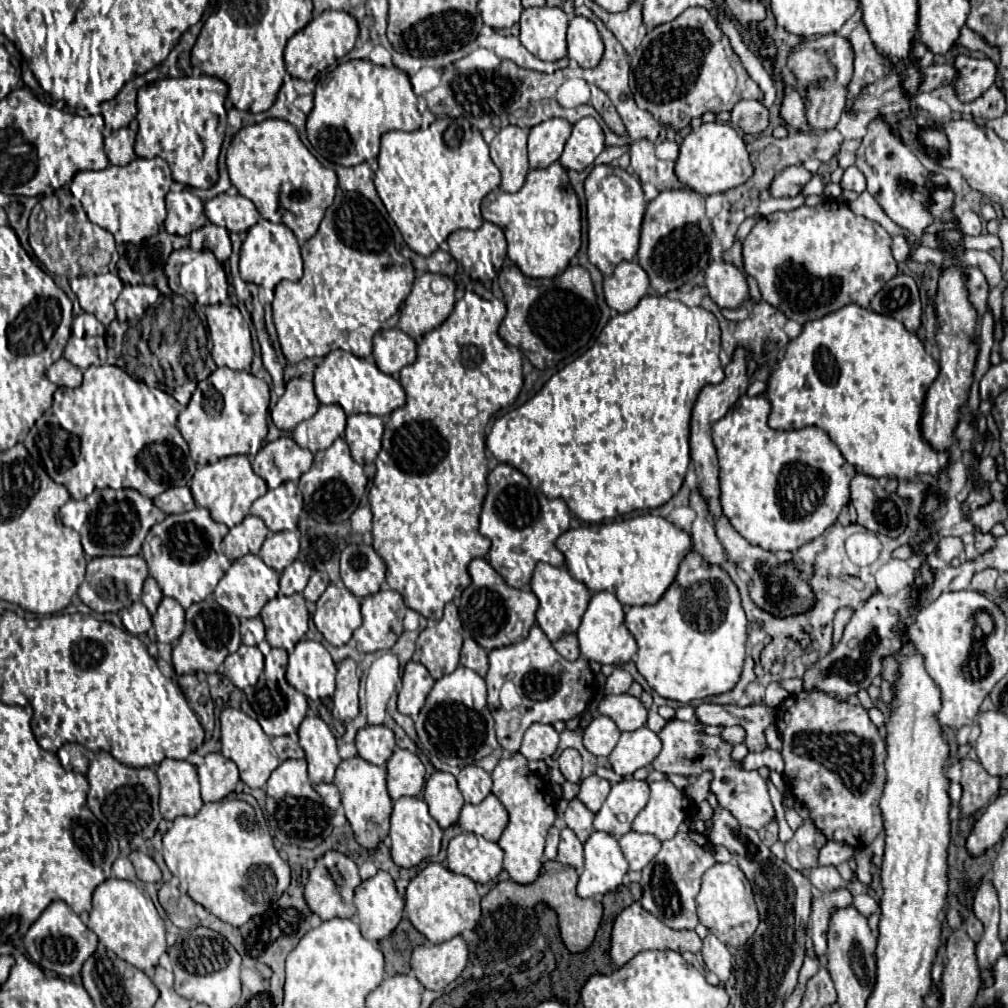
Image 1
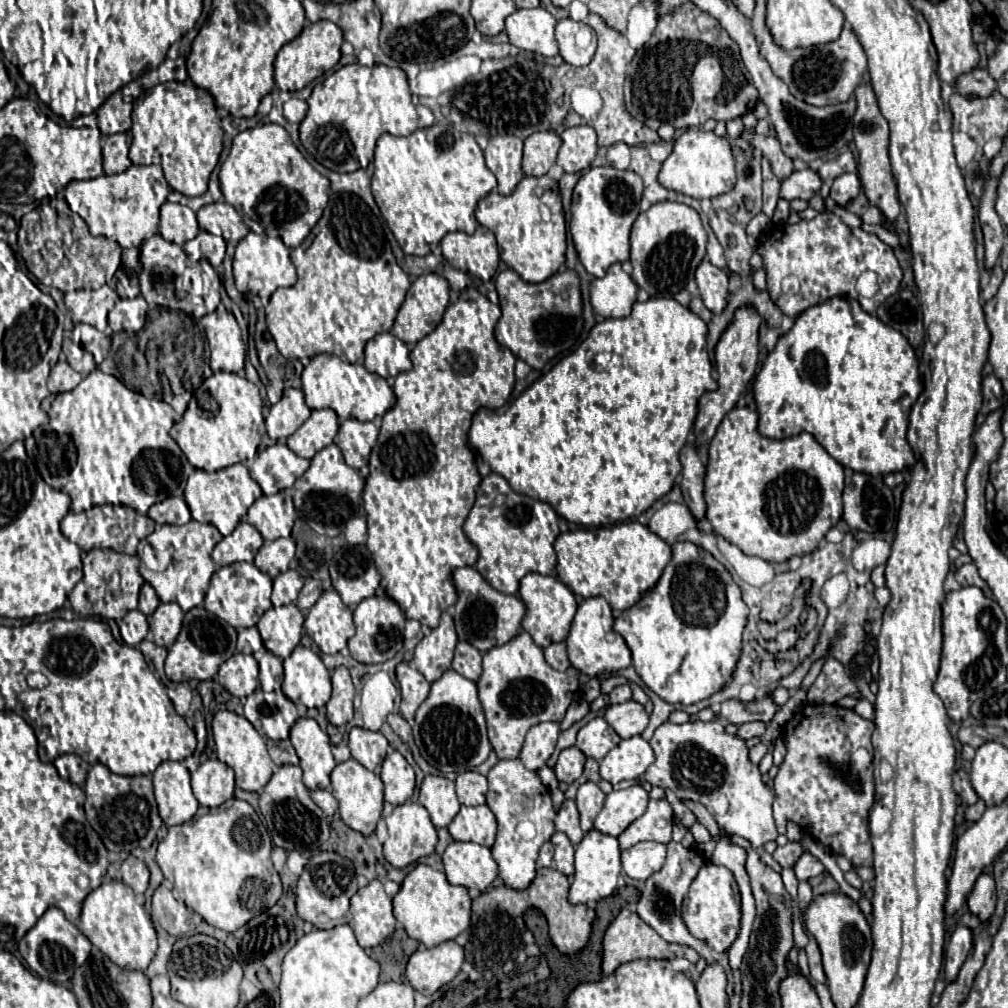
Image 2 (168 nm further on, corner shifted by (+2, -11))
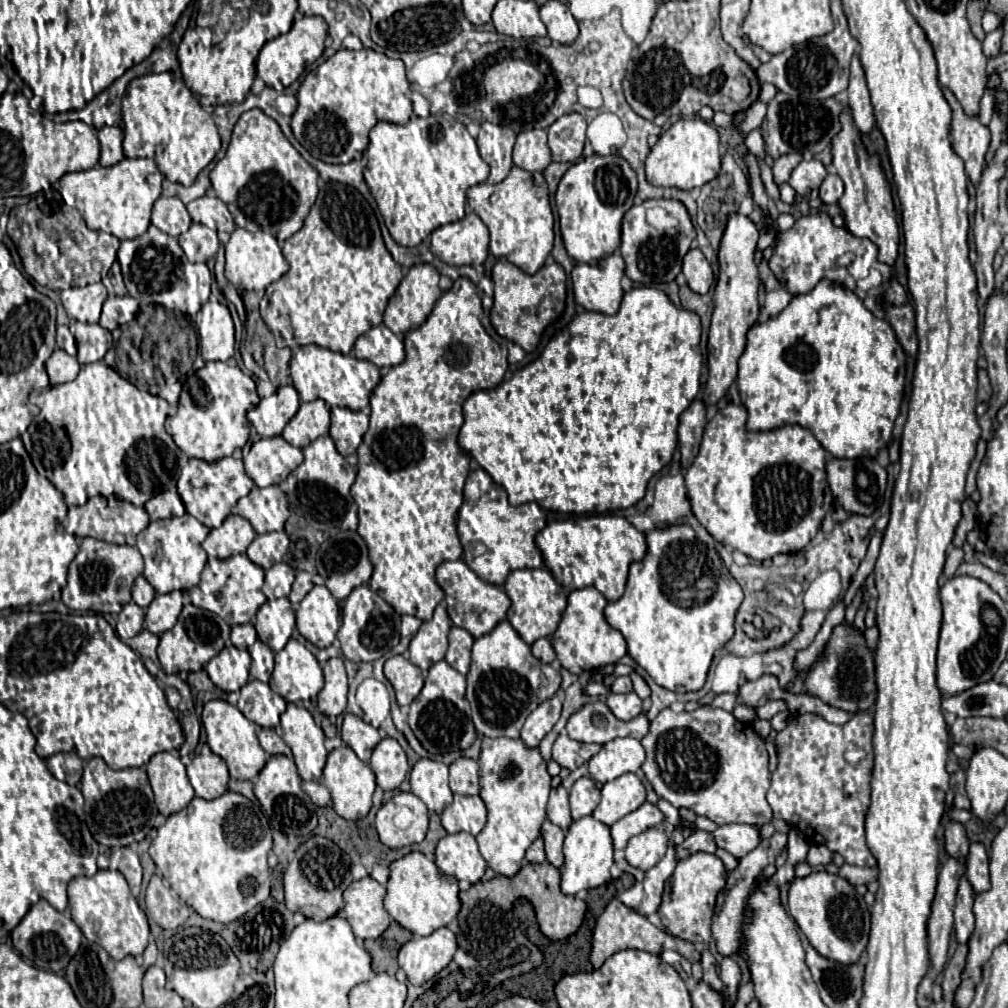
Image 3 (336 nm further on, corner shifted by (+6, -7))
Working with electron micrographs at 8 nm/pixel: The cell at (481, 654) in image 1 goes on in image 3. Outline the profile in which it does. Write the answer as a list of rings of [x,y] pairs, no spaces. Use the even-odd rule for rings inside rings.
[[[453,626],[449,632],[449,650],[447,650],[447,664],[453,666],[457,672],[467,674],[471,666],[471,648],[473,648],[473,636],[463,630]]]

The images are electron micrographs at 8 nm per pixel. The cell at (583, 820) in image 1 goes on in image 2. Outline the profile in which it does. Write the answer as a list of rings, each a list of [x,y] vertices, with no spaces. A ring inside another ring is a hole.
[[[563,800],[561,808],[557,810],[557,816],[555,816],[555,830],[559,832],[565,832],[571,840],[571,844],[579,844],[581,838],[585,836],[581,826],[579,826],[579,812],[575,808],[575,802],[573,800]]]

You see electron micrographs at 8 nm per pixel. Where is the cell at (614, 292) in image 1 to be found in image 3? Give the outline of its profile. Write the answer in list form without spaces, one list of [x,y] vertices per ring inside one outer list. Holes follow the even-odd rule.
[[[617,252],[603,258],[595,266],[577,264],[571,272],[573,294],[577,304],[585,310],[601,314],[617,314],[623,298],[621,278],[625,274],[625,262]]]

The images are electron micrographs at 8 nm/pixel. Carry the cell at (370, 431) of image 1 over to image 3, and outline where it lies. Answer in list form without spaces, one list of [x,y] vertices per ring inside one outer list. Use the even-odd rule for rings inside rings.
[[[333,408],[331,410],[331,430],[329,436],[333,438],[339,454],[343,458],[357,454],[359,444],[363,442],[363,434],[369,430],[369,416],[353,412],[349,408]]]

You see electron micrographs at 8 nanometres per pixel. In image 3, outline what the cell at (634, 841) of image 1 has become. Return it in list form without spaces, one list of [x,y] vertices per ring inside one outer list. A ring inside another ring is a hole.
[[[659,828],[645,830],[629,840],[629,844],[625,848],[625,860],[631,866],[647,872],[665,856],[667,840],[669,840],[667,834]]]

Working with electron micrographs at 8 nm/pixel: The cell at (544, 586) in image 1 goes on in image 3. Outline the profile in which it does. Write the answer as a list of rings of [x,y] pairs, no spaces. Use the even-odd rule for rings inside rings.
[[[547,568],[513,570],[513,572],[509,572],[503,588],[505,588],[507,596],[511,598],[511,608],[507,612],[507,620],[511,622],[511,626],[517,630],[517,634],[527,644],[533,644],[539,638],[547,638],[557,630],[557,626],[563,618],[565,606],[567,606],[567,594]]]

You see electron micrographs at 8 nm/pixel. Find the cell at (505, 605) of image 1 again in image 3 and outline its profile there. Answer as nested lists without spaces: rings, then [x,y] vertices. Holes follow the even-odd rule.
[[[463,560],[443,562],[437,568],[437,584],[445,592],[445,602],[447,602],[447,612],[449,612],[451,622],[467,630],[473,638],[481,638],[489,634],[501,620],[505,620],[507,610],[511,606],[509,596],[499,586],[493,586],[481,580]]]

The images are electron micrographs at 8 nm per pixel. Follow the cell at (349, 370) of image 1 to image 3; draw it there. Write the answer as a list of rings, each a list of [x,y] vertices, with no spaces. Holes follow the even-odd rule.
[[[301,346],[293,358],[291,358],[291,378],[293,378],[293,386],[299,392],[301,402],[311,402],[311,400],[325,400],[329,406],[341,406],[341,408],[351,408],[351,410],[363,410],[369,406],[369,398],[373,388],[379,384],[381,375],[379,368],[367,360],[360,360],[355,356],[345,356],[339,352],[331,352],[327,348],[321,346]]]

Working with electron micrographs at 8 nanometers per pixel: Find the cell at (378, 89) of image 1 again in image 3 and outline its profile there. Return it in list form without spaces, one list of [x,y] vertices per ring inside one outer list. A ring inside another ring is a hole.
[[[341,48],[327,62],[311,70],[297,92],[297,100],[299,100],[299,106],[291,120],[293,134],[299,140],[299,144],[309,150],[313,158],[319,158],[327,164],[347,164],[351,160],[361,160],[369,144],[369,132],[377,122],[385,120],[393,124],[407,124],[409,118],[413,116],[411,86],[405,78],[403,62],[387,58],[385,54],[379,54],[367,48],[357,52]]]

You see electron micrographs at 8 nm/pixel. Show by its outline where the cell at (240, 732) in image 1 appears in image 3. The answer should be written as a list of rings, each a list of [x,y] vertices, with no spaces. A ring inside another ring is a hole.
[[[225,700],[207,702],[205,708],[203,708],[203,714],[201,714],[201,720],[203,720],[203,728],[207,732],[209,748],[227,762],[231,778],[235,778],[235,780],[253,780],[267,762],[267,754],[261,750],[257,734],[255,734],[255,724],[249,722],[237,710],[237,706],[231,706]]]

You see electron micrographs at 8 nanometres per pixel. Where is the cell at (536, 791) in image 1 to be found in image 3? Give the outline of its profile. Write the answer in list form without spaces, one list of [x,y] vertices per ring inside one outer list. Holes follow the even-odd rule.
[[[483,738],[481,756],[479,756],[479,780],[481,780],[481,798],[487,806],[487,826],[477,836],[481,856],[487,864],[501,876],[515,876],[523,862],[525,852],[535,838],[541,836],[541,826],[547,820],[547,798],[551,792],[551,776],[547,774],[547,762],[541,758],[539,750],[529,750],[521,740],[511,738]]]

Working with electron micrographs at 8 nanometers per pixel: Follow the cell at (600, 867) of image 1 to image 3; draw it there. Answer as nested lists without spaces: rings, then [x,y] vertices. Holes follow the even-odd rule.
[[[585,816],[581,820],[575,820],[565,836],[565,870],[561,874],[561,892],[563,894],[577,894],[581,890],[591,890],[597,886],[603,886],[611,880],[609,868],[613,866],[613,840],[609,834],[609,828],[595,820],[593,816]]]

